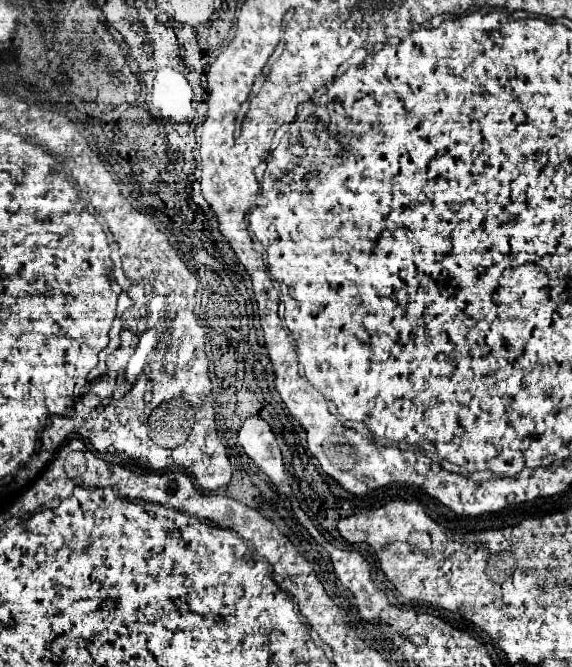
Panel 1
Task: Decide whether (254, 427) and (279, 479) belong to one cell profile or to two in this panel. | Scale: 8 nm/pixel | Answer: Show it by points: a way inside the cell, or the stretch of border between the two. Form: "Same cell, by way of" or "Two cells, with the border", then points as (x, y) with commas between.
Same cell, by way of (259, 454)

